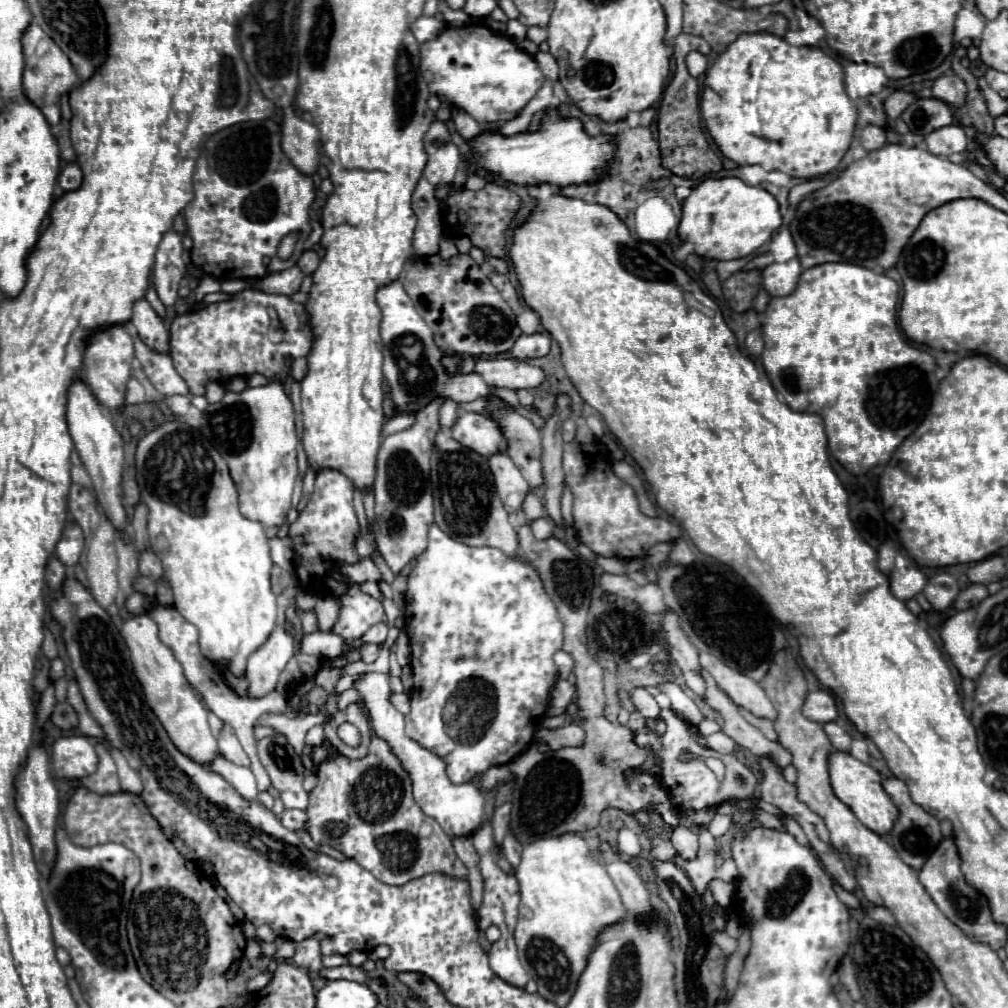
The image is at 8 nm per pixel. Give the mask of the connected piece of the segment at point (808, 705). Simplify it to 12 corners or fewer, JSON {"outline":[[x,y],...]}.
{"outline":[[827,690],[809,692],[803,714],[813,722],[833,722],[837,706]]}

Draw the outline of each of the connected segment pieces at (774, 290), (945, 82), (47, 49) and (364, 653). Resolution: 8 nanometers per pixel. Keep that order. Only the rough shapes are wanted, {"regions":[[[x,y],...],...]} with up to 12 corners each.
{"regions":[[[797,258],[761,272],[769,296],[795,290],[803,268]],[[955,74],[933,82],[933,96],[955,108],[965,102],[965,82]],[[31,22],[23,32],[23,90],[59,124],[59,100],[79,76]],[[361,644],[361,660],[371,664],[379,656],[379,644]]]}

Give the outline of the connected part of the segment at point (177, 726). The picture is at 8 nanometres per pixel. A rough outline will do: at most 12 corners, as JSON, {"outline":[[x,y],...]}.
{"outline":[[147,614],[121,636],[145,700],[195,762],[217,756],[207,710]]}

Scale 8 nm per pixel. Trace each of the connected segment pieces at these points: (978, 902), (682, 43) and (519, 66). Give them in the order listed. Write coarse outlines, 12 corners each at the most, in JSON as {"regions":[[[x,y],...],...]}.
{"regions":[[[947,836],[919,880],[937,908],[971,940],[999,950],[1005,926],[967,886]],[[677,36],[675,78],[659,106],[663,166],[699,180],[721,158],[701,132],[699,82],[687,72],[699,36]],[[473,24],[421,44],[431,94],[481,128],[543,86],[533,56]]]}

